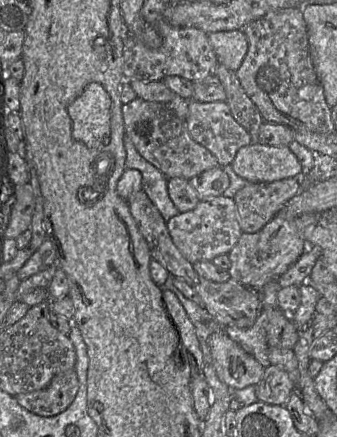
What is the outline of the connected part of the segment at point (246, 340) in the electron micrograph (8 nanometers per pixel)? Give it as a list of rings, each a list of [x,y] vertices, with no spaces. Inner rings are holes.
[[[261,310],[254,325],[247,329],[233,326],[221,328],[229,338],[252,355],[264,368],[270,366],[266,342],[266,311]]]

